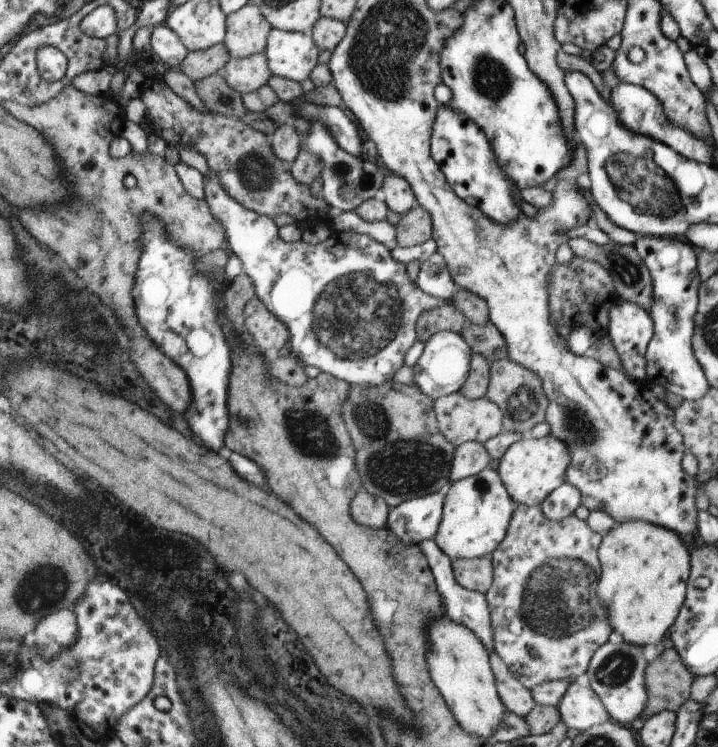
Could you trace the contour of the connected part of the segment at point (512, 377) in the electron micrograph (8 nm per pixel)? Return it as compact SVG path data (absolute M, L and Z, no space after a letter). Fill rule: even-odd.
M509 358L493 361L488 367L488 385L484 394L490 401L493 401L503 410L503 430L520 432L523 436L540 422L544 421L548 400L542 391L541 379L529 369L509 360Z

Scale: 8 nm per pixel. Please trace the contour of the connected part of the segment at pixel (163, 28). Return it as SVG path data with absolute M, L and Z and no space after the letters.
M157 25L152 34L151 48L156 62L162 67L179 69L180 64L190 53L179 35L165 25Z

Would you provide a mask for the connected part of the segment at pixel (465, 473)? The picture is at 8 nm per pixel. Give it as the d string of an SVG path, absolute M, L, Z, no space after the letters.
M471 441L457 445L449 467L450 483L476 475L489 464L489 453L483 444Z

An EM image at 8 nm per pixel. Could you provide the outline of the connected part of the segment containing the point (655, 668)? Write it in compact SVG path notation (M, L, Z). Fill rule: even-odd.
M675 648L664 649L645 668L645 684L648 689L645 717L643 714L637 716L630 727L639 731L651 715L661 711L677 712L680 704L689 700L695 678Z

